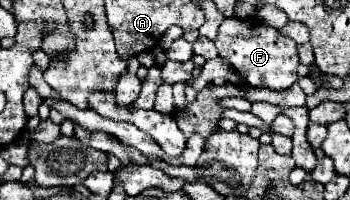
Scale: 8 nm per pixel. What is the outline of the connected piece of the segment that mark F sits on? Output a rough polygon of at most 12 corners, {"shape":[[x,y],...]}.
{"shape":[[257,18],[223,20],[219,56],[249,88],[297,82],[297,44]]}

